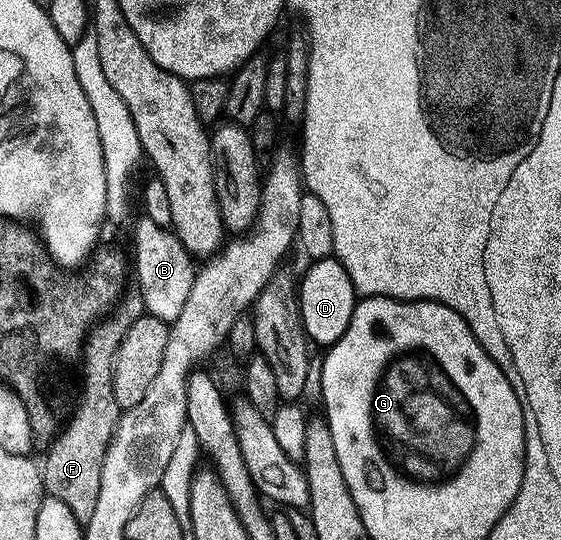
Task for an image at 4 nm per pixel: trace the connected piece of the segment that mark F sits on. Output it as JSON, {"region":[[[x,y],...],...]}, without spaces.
{"region":[[[129,288],[117,299],[116,306],[98,321],[85,338],[79,367],[79,397],[59,433],[48,443],[49,455],[43,461],[43,490],[48,497],[63,500],[67,508],[84,524],[95,512],[99,500],[99,476],[103,476],[103,460],[123,411],[115,404],[113,391],[113,354],[123,336],[145,313],[140,290]]]}

